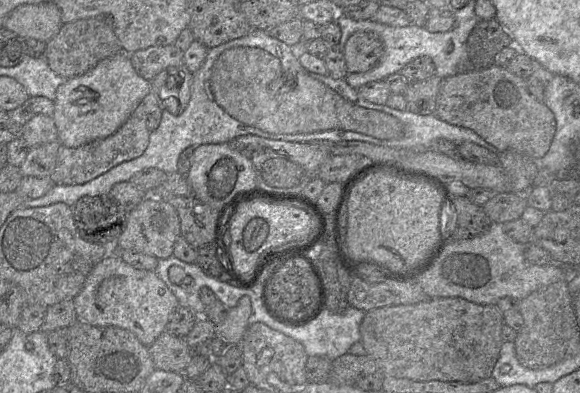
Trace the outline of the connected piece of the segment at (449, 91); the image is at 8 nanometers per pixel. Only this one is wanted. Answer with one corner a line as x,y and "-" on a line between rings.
497,65
442,78
435,115
452,125
473,130
498,152
514,150
536,161
547,154
556,132
553,112
530,94
526,81

